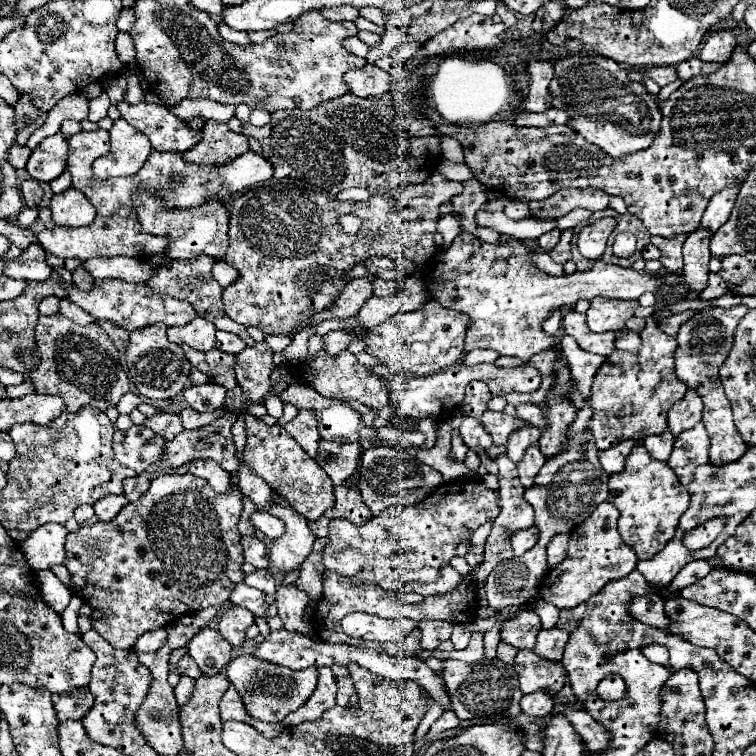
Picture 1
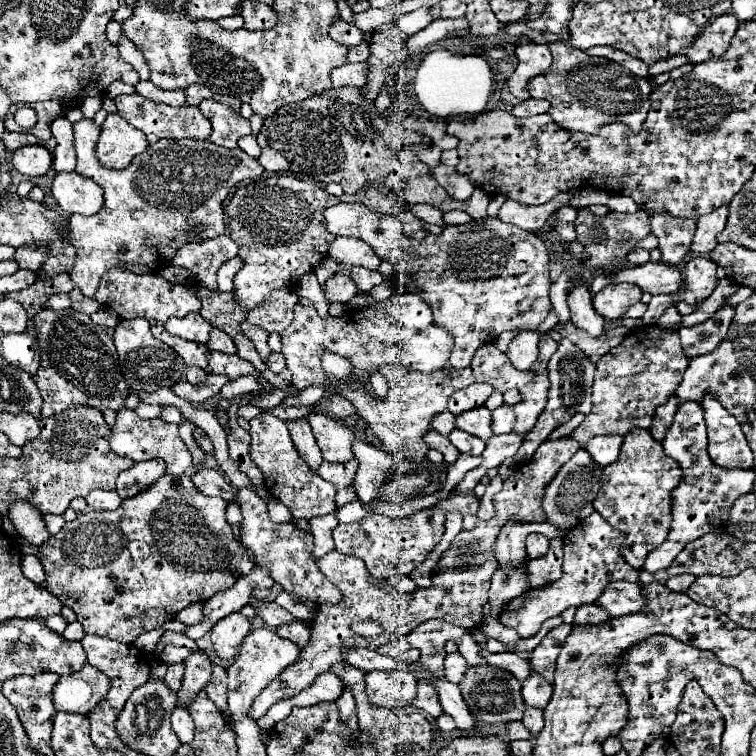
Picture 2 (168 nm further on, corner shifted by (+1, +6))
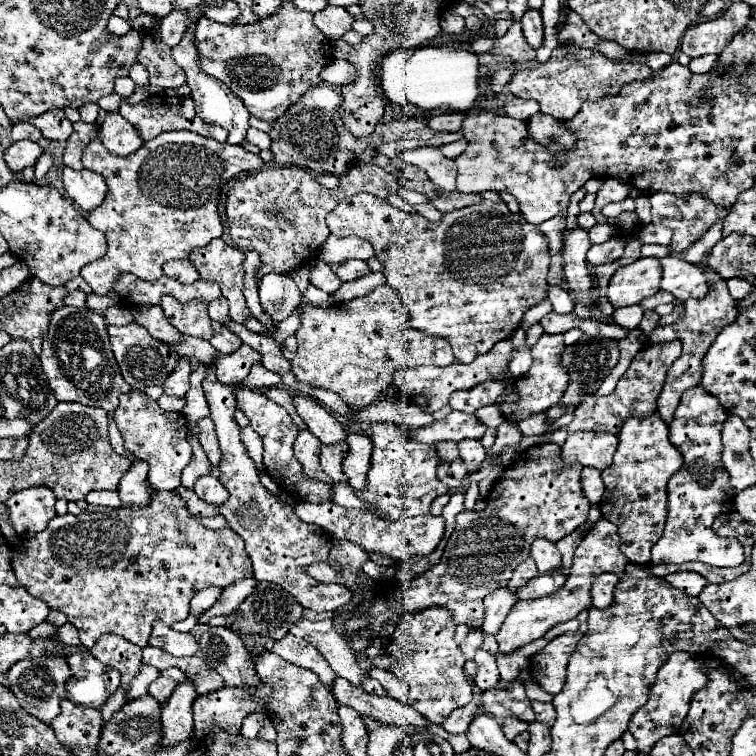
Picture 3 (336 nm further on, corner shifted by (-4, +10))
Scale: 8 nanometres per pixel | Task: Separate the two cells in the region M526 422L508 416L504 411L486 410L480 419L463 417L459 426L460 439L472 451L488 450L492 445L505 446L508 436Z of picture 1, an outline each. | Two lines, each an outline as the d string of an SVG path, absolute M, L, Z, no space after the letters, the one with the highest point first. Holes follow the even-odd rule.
M486 410L479 419L484 429L487 429L493 440L493 445L505 446L508 436L526 423L518 417L508 416L504 411Z
M463 417L459 426L460 439L466 447L472 451L488 450L493 445L487 429L483 428L479 419L474 417Z

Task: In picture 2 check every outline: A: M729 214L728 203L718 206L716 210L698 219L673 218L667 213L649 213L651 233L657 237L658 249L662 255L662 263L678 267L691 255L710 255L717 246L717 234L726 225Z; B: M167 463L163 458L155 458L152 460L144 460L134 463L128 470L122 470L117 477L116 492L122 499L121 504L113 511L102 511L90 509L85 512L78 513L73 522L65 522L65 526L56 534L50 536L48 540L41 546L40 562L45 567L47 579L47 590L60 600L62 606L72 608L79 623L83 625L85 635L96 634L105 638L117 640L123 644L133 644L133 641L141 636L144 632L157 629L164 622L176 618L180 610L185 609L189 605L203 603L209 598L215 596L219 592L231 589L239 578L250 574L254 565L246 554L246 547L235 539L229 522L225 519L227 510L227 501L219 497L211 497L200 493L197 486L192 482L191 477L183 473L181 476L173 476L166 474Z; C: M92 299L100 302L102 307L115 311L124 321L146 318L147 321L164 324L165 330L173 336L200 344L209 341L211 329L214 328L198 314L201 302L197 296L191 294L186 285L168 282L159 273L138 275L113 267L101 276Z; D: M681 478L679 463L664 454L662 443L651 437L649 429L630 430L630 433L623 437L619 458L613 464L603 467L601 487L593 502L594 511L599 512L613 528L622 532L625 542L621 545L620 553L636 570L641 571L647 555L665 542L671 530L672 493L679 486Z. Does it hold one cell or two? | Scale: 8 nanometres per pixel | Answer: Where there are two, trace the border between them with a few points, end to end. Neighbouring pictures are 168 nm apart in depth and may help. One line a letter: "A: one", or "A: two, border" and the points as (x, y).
A: two, border (697, 219), (690, 241), (689, 252), (691, 254)
B: two, border (165, 474), (160, 475), (144, 489), (122, 500)
C: two, border (197, 313), (189, 312), (182, 317), (171, 317), (164, 324)
D: one

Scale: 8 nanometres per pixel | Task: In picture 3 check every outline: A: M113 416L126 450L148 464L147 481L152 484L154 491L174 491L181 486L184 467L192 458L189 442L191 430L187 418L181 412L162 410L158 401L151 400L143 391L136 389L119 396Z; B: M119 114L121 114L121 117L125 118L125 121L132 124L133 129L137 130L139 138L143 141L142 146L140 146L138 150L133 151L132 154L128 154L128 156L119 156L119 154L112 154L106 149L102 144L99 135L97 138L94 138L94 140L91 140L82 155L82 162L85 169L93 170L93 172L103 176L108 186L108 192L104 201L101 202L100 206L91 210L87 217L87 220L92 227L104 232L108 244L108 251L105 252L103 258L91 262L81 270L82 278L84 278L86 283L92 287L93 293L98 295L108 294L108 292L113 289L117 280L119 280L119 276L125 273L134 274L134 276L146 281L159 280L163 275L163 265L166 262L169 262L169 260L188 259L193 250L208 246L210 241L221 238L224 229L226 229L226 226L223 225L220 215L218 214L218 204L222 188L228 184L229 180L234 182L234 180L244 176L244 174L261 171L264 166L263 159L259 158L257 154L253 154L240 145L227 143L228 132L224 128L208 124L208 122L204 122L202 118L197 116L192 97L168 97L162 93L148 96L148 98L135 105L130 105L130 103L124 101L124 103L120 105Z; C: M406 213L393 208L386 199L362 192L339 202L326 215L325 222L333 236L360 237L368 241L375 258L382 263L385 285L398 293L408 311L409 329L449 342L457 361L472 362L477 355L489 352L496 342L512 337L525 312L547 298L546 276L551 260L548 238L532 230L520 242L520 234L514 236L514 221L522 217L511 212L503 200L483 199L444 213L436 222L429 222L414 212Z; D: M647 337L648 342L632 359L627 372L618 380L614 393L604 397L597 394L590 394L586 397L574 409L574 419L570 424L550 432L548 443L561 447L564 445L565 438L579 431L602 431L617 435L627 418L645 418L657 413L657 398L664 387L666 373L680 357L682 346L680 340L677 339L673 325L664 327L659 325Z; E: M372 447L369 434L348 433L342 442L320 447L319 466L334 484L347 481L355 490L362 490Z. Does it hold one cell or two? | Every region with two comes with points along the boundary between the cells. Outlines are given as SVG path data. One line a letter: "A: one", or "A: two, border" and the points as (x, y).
A: one
B: two, border (143, 141), (163, 131), (184, 129), (226, 143)
C: one
D: two, border (677, 339), (661, 343), (648, 342)
E: two, border (346, 440), (347, 451), (341, 462), (341, 470), (347, 480)

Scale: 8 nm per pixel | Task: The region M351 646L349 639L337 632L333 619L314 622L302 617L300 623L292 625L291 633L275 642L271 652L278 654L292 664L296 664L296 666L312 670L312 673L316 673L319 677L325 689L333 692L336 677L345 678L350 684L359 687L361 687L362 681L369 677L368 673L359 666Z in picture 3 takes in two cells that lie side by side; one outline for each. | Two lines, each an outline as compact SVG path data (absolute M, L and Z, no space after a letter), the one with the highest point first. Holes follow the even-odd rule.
M302 617L300 623L292 625L291 633L313 644L329 662L337 677L345 678L350 684L359 687L369 677L359 666L349 639L335 629L333 619L314 622Z
M289 633L282 640L275 642L271 652L278 654L292 664L296 664L296 666L312 670L312 673L316 673L319 677L325 689L330 690L330 692L335 689L336 673L329 666L329 662L310 642Z

